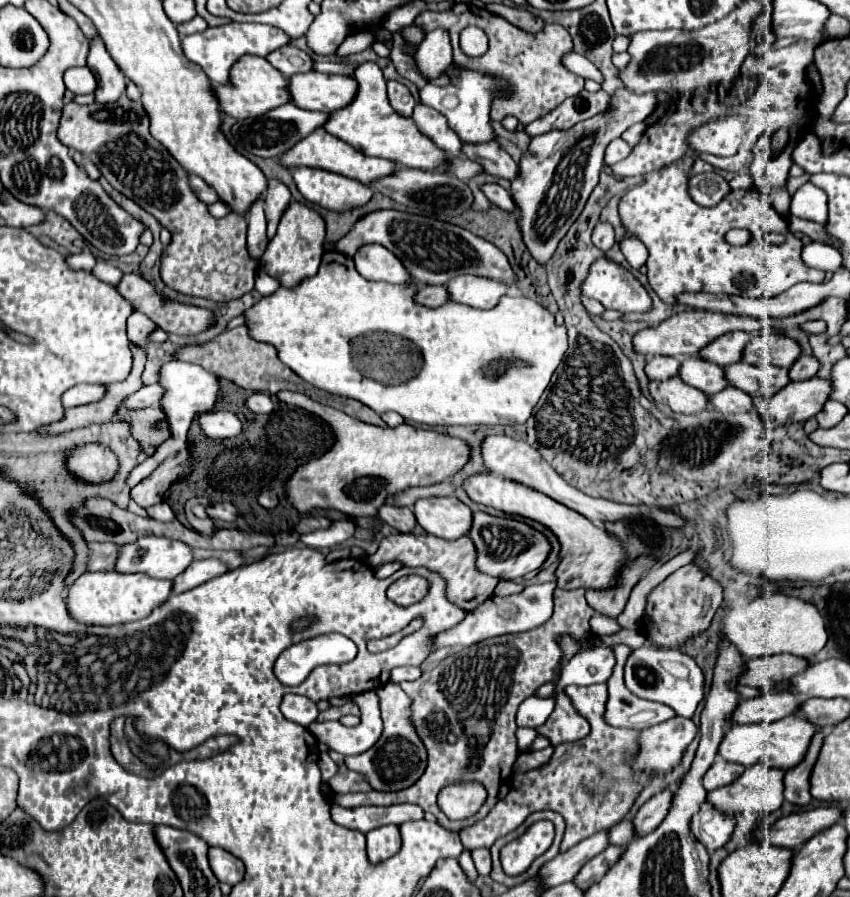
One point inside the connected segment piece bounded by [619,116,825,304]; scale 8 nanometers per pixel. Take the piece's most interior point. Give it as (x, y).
(688, 252)

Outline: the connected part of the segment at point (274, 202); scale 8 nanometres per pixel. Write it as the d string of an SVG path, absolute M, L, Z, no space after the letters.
M269 180L269 190L265 198L265 216L267 216L267 236L275 236L275 226L279 224L281 214L287 210L287 204L291 204L291 192L289 188L279 180Z

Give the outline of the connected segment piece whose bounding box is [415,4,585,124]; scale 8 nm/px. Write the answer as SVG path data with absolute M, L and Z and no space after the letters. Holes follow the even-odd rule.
M455 4L453 8L445 12L431 12L425 10L415 18L415 26L421 28L425 34L443 28L451 36L453 46L453 66L467 66L469 70L479 70L483 74L491 74L493 78L503 78L503 82L509 82L511 90L515 94L507 96L495 96L495 102L491 106L491 120L503 120L507 114L513 114L519 118L519 122L529 124L535 118L545 116L553 108L557 108L565 98L575 96L583 90L583 78L577 74L571 74L563 64L561 56L573 48L569 32L559 24L545 24L545 28L537 34L523 32L515 28L513 24L505 22L503 18L487 12L485 8L477 8L477 14L471 10L471 4ZM467 26L485 28L485 34L489 38L489 50L481 58L469 58L459 48L459 34Z

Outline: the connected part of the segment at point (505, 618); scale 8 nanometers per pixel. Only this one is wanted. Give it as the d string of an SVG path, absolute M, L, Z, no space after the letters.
M547 582L547 584L531 584L519 594L487 598L475 610L467 612L465 620L459 622L459 626L453 626L451 630L439 634L439 638L435 638L435 650L453 648L453 646L465 648L493 636L501 636L509 632L525 632L525 630L541 626L553 614L553 590L555 590L555 582Z

